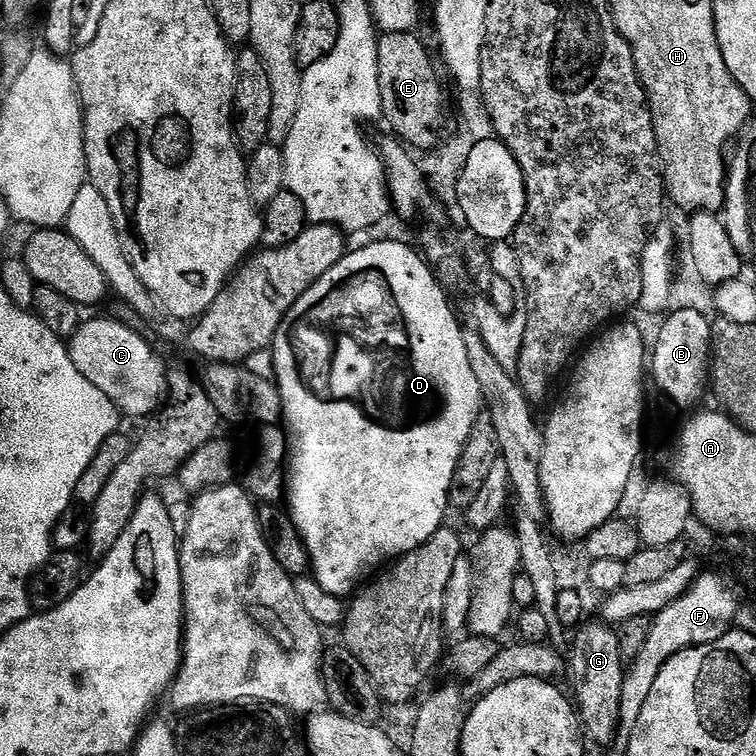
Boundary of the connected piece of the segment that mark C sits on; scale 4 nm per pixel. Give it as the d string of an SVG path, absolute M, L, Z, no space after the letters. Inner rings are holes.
M115 318L85 319L80 329L67 341L68 353L74 366L78 366L78 370L82 370L82 374L90 378L90 382L94 382L94 386L98 386L98 390L110 398L110 402L114 402L117 412L125 417L148 418L161 407L166 396L164 364L132 326Z

